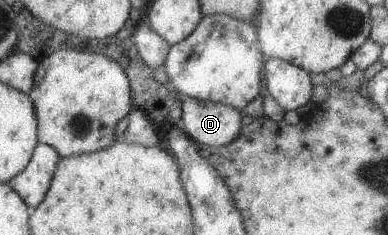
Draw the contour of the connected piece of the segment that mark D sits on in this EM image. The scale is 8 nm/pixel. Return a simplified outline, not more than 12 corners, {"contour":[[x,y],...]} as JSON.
{"contour":[[187,96],[181,128],[200,146],[240,135],[244,113]]}

